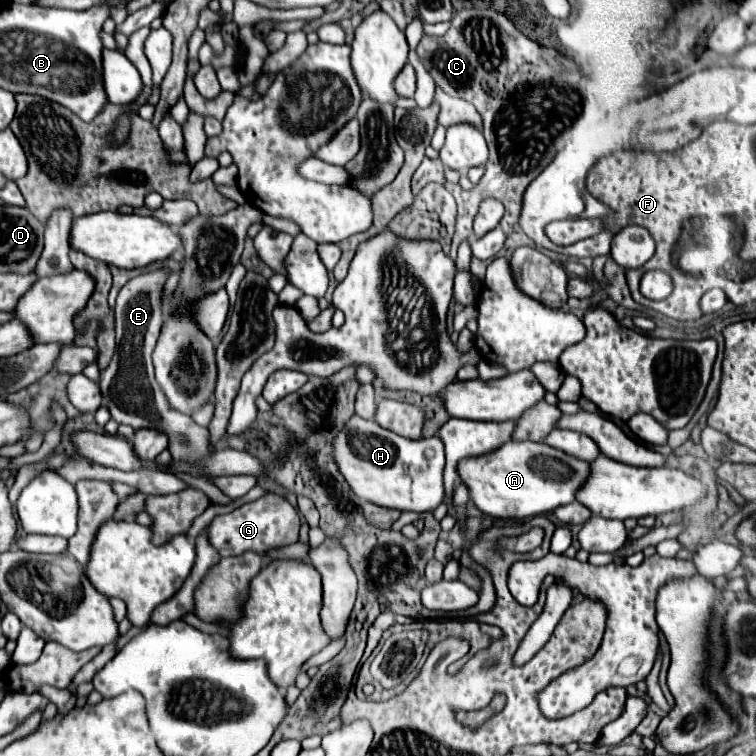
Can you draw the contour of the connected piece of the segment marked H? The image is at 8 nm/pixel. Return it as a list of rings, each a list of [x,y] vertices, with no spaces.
[[[352,415],[346,427],[334,435],[334,463],[354,495],[378,507],[428,513],[442,503],[444,447],[436,435],[412,441],[382,429],[376,421]]]

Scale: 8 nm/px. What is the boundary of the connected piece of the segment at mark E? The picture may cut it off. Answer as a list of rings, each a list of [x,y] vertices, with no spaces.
[[[166,267],[150,269],[150,271],[130,279],[120,289],[118,299],[116,299],[116,353],[114,353],[108,369],[100,373],[100,389],[102,389],[102,395],[104,395],[104,403],[108,405],[108,409],[112,413],[112,419],[116,419],[118,423],[130,425],[134,429],[162,431],[164,435],[168,435],[168,451],[170,451],[172,459],[202,459],[206,449],[214,449],[214,447],[210,447],[210,443],[206,443],[206,429],[196,425],[192,421],[192,417],[188,417],[180,411],[174,411],[168,405],[168,399],[162,395],[162,389],[158,387],[158,381],[154,377],[154,367],[152,367],[152,351],[154,351],[154,345],[158,341],[160,327],[164,323],[162,283],[166,283],[170,273],[172,271],[166,269]]]

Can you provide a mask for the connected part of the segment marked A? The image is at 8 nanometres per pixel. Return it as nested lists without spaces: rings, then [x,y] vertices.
[[[510,441],[494,451],[494,455],[462,459],[462,463],[458,463],[460,481],[468,487],[474,505],[482,513],[498,519],[534,517],[572,503],[588,473],[590,463],[570,457],[546,443],[534,441]]]

